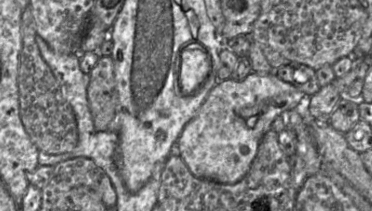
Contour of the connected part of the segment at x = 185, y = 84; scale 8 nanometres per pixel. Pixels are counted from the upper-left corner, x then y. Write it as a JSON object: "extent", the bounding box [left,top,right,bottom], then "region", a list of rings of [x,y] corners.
{"extent":[179,44,211,95],"region":[[[199,44],[189,45],[179,58],[179,86],[183,95],[194,93],[205,82],[211,69],[209,56]]]}

